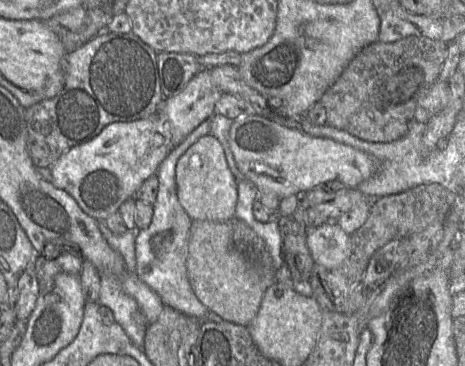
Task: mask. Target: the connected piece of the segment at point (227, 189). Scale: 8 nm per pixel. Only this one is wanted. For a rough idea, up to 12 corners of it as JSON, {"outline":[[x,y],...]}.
{"outline":[[210,133],[180,157],[178,200],[192,221],[235,218],[238,180]]}

